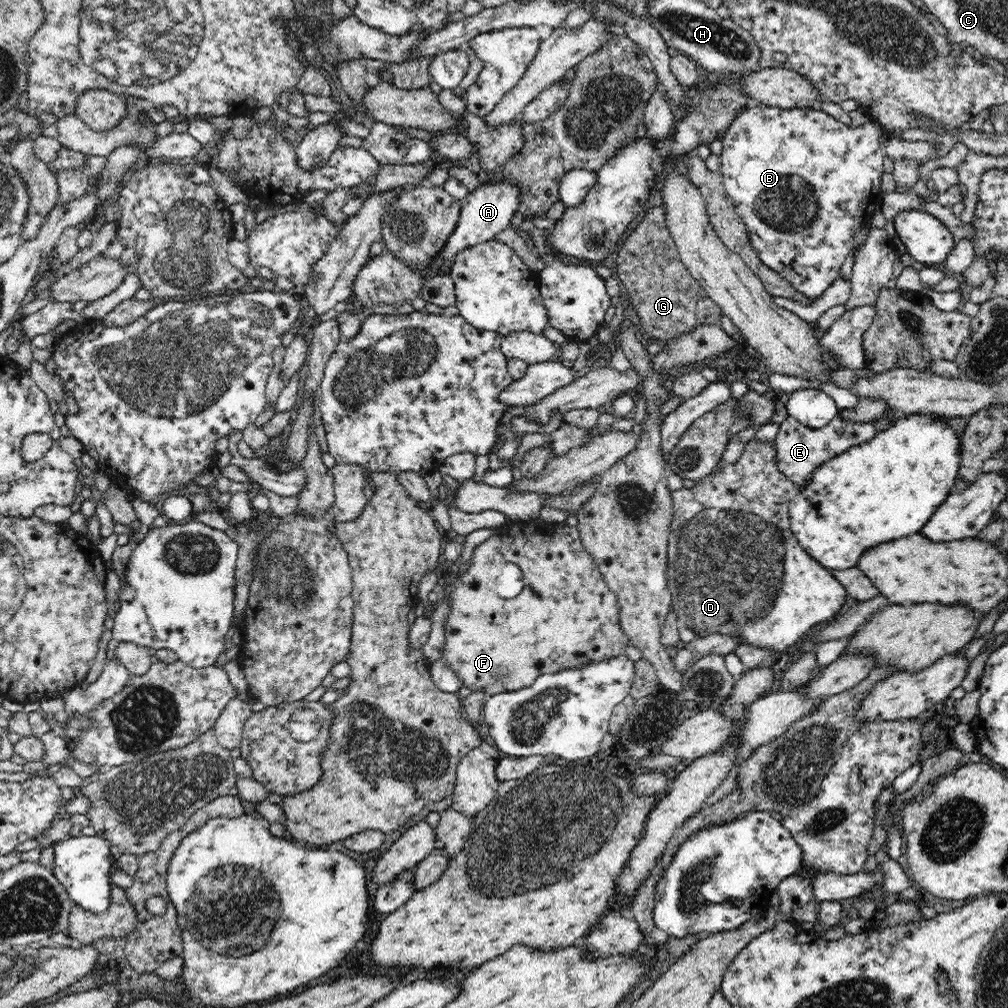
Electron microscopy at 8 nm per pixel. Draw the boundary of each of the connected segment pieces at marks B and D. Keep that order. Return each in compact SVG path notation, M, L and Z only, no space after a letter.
M749 103L744 108L740 108L740 112L734 116L734 120L730 122L730 127L724 134L722 140L724 147L722 154L719 155L722 158L722 166L720 166L719 173L723 177L723 185L728 197L733 201L734 206L737 208L737 213L741 215L741 219L746 225L753 249L757 252L760 261L765 266L780 274L784 280L792 285L792 289L802 293L804 297L808 297L810 304L816 298L820 298L826 292L826 289L830 288L832 283L840 278L840 269L854 246L856 232L865 226L868 220L881 208L885 193L881 190L880 182L885 172L883 164L886 158L881 145L883 134L884 130L872 120L869 120L860 128L852 128L818 108L781 109L757 103Z
M754 436L745 444L743 452L737 461L724 463L723 467L697 481L694 489L689 490L682 487L672 491L673 517L669 547L667 552L668 586L671 592L671 609L676 612L677 619L684 622L699 637L712 634L724 634L737 638L737 642L744 645L753 645L759 649L770 649L776 653L792 652L798 647L804 636L809 634L818 625L828 623L839 616L839 612L846 602L847 590L832 576L827 568L824 568L817 560L814 560L797 541L791 529L791 518L789 515L789 503L791 498L800 492L799 485L792 482L785 474L780 472L777 463L777 448L774 440L757 440Z

